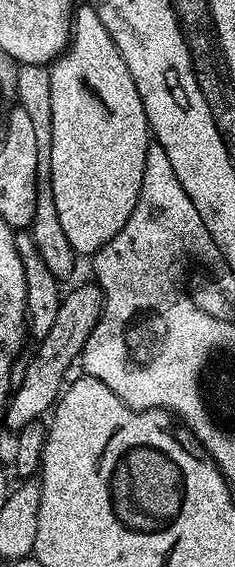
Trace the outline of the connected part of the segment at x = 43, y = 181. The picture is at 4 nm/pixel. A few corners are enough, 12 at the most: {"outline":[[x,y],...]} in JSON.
{"outline":[[25,63],[16,99],[38,137],[34,245],[57,277],[78,256],[62,225],[50,185],[49,68]]}

